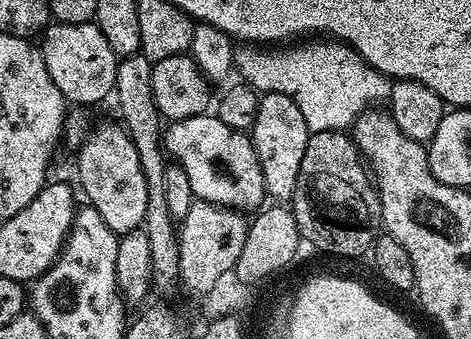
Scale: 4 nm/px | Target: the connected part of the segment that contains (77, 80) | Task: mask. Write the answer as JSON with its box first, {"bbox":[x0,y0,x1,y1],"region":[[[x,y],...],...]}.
{"bbox":[40,20,119,106],"region":[[[93,20],[76,24],[51,21],[41,31],[41,38],[40,49],[44,56],[44,68],[48,68],[48,76],[52,76],[52,84],[56,84],[56,88],[60,88],[67,103],[74,105],[75,102],[78,106],[90,106],[93,102],[102,102],[106,97],[109,99],[113,95],[119,55],[112,52],[108,40],[104,40],[104,32],[100,32],[100,28]]]}

